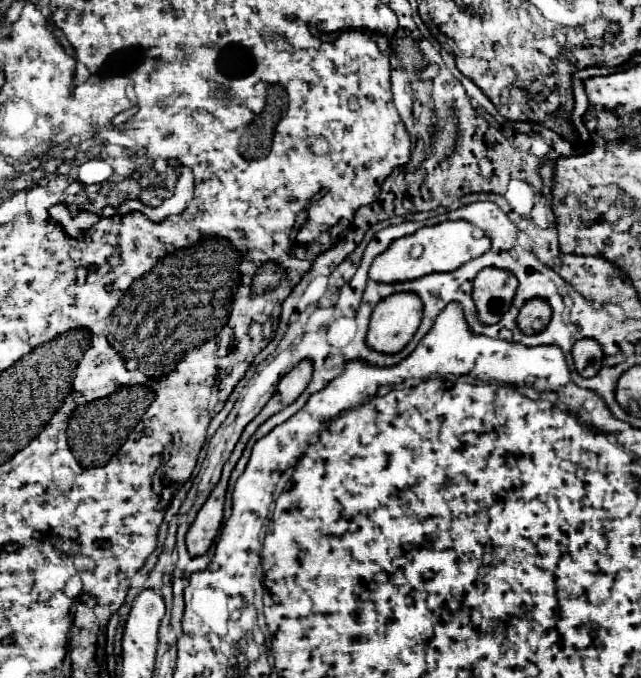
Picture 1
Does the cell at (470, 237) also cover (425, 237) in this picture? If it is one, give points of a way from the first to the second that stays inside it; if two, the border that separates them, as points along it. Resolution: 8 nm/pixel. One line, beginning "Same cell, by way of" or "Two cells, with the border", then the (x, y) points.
Same cell, by way of (447, 234)

